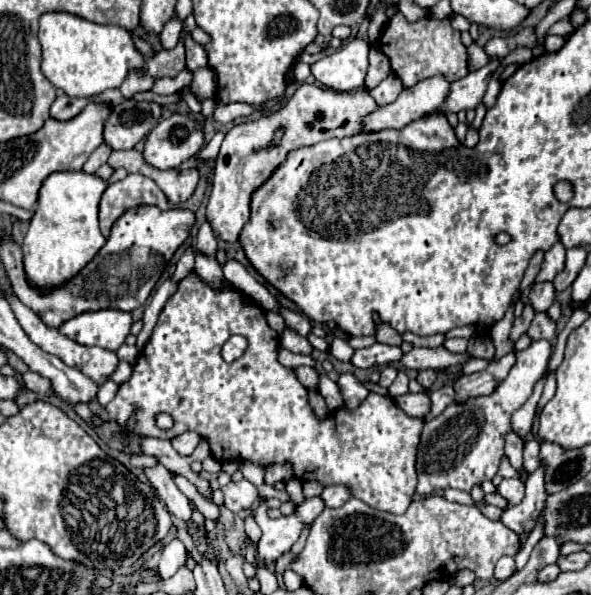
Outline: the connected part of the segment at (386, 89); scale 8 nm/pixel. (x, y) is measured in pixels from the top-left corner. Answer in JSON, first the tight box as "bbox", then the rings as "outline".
{"bbox":[369,74,403,106],"outline":[[[391,74],[377,88],[369,90],[369,94],[377,100],[379,106],[385,106],[385,104],[391,104],[393,100],[397,100],[401,90],[403,90],[403,82],[395,74]]]}

